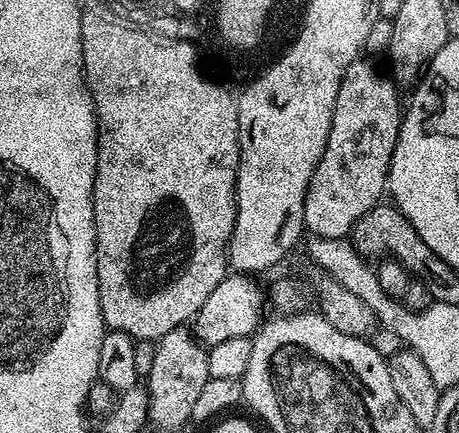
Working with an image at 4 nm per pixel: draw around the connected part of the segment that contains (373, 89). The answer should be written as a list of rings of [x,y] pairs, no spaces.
[[[366,58],[356,59],[353,65],[349,65],[345,77],[341,77],[341,89],[337,89],[333,121],[329,125],[329,141],[307,186],[303,225],[315,237],[342,239],[350,236],[357,221],[361,221],[361,217],[365,217],[365,213],[369,213],[374,207],[380,206],[382,199],[379,198],[388,190],[387,173],[391,170],[391,155],[399,144],[400,88],[386,70],[383,72],[381,68],[374,67]]]

